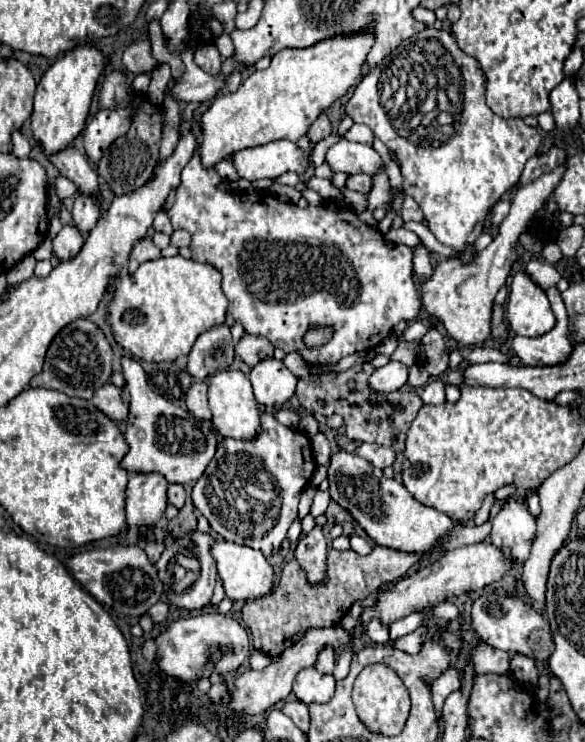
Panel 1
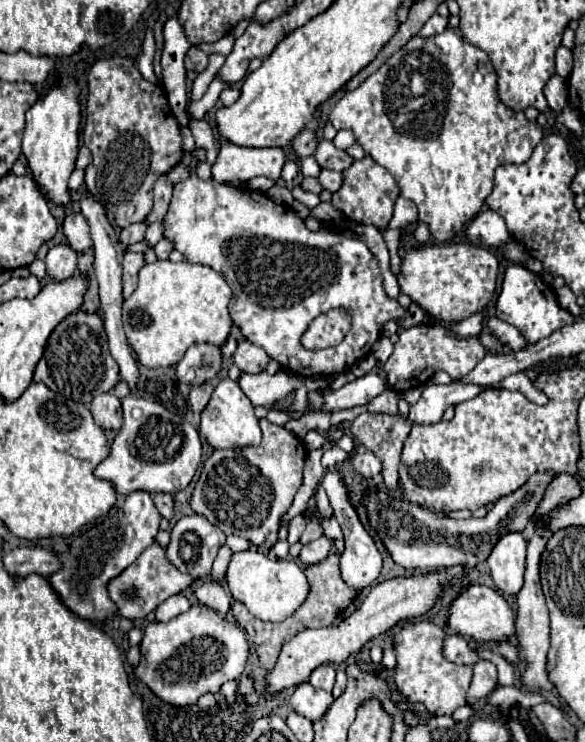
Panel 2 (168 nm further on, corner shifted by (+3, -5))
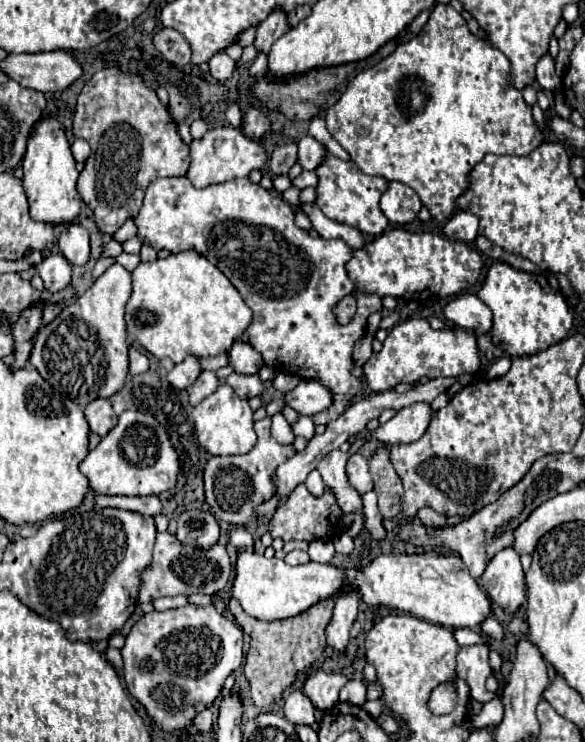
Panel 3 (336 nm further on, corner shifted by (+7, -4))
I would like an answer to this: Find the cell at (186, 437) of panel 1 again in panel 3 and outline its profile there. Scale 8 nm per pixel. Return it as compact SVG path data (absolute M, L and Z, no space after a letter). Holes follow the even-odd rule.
M128 410L118 418L118 424L100 440L100 444L80 462L80 472L88 478L88 486L96 494L160 494L176 484L178 454L166 434L166 428L154 416Z

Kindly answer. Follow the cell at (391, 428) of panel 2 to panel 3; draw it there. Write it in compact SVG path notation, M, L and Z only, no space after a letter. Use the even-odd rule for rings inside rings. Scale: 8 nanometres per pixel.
M386 446L378 448L370 460L370 474L374 480L374 492L378 494L378 508L384 518L396 518L402 510L400 500L404 494L400 476L396 474Z

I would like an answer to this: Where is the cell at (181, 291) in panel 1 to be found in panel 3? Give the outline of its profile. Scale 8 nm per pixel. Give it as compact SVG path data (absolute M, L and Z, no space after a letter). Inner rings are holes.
M194 250L170 254L168 258L154 262L140 262L132 272L132 296L126 304L126 326L136 342L156 358L172 358L174 362L182 362L186 356L200 358L224 354L250 324L252 310L246 306L240 292L214 264Z

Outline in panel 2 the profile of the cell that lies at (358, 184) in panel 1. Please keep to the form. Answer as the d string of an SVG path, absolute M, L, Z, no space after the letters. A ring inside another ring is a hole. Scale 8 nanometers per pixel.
M324 169L324 171L318 175L318 181L320 181L320 185L322 185L324 189L328 189L330 193L336 193L336 191L342 187L342 183L344 183L344 175L342 175L342 173L336 173L336 171Z

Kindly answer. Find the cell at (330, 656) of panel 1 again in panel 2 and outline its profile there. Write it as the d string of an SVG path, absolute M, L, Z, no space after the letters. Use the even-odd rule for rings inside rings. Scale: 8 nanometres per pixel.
M320 665L312 671L310 675L310 683L318 689L324 689L324 691L332 691L334 687L334 665Z

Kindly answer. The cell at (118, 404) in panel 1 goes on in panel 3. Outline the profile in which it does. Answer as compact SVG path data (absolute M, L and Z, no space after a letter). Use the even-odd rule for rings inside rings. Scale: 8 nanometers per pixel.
M102 398L92 400L86 406L84 414L86 414L86 420L90 424L90 432L94 432L98 436L106 436L116 426L116 422L118 422L118 416L114 414L110 402L102 400Z

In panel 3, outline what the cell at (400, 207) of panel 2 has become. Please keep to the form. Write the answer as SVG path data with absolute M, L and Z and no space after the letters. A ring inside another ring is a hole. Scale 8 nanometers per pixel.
M390 182L388 190L382 194L380 208L390 222L408 224L420 212L422 202L410 186L406 186L402 182Z

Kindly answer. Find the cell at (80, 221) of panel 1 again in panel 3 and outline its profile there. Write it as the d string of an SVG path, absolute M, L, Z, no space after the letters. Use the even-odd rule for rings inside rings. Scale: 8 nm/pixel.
M78 222L64 226L60 238L58 238L58 246L62 256L70 262L70 264L86 264L90 258L90 240L88 240L88 230L82 228Z

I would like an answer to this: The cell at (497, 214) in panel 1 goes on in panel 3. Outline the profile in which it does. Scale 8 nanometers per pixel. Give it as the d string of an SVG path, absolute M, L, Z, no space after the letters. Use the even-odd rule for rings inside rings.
M454 212L442 226L446 238L472 244L478 236L478 218L472 212Z

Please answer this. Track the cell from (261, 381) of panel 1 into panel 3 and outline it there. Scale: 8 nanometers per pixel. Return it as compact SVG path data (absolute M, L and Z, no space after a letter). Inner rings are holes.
M232 372L228 378L226 378L226 384L244 400L252 398L252 396L260 396L264 386L262 386L262 380L258 374L252 374L252 376L244 376L244 374L236 374Z

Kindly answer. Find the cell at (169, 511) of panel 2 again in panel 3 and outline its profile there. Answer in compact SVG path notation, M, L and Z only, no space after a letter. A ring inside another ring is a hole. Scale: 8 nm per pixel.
M94 496L94 506L112 506L130 512L138 512L142 516L156 516L162 512L162 504L158 496L148 498L124 498L124 496Z

